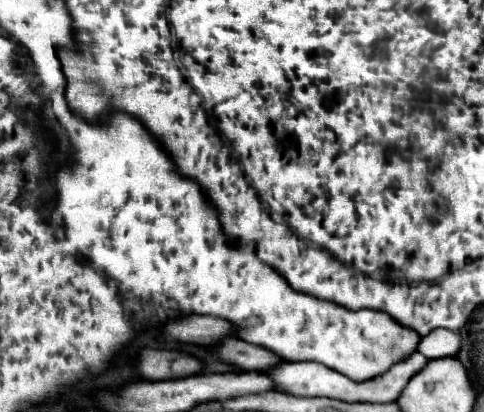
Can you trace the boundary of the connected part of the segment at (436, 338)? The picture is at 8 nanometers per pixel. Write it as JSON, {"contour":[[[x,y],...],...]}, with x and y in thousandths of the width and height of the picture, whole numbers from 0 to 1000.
{"contour":[[[901,796],[884,816],[868,820],[864,854],[876,859],[880,869],[921,869],[921,864],[942,864],[950,840],[955,840],[955,825],[942,806]]]}

